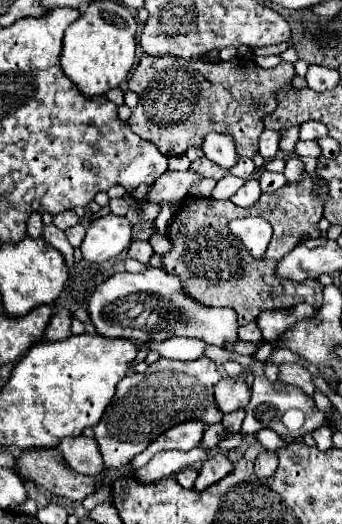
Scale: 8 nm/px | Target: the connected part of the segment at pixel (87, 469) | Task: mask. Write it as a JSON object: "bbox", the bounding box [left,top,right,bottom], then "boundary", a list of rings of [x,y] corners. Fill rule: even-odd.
{"bbox":[59,437,103,477],"boundary":[[[67,437],[61,441],[59,445],[67,465],[73,471],[91,475],[91,477],[101,477],[103,471],[103,459],[99,455],[99,445],[95,443],[95,439],[87,439],[87,437]]]}

